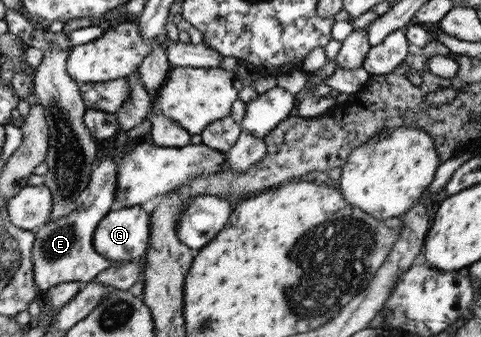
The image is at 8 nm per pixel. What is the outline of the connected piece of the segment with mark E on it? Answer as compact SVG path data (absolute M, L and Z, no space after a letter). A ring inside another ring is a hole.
M116 139L114 144L104 150L104 157L98 168L92 172L89 188L82 199L78 210L68 216L57 218L37 228L34 233L34 242L31 250L34 284L37 290L48 291L54 285L63 282L81 282L85 284L97 278L97 274L110 268L121 265L120 262L106 260L93 247L93 234L98 223L117 207L115 190L117 187L116 172Z

